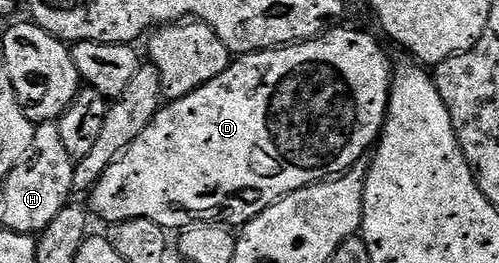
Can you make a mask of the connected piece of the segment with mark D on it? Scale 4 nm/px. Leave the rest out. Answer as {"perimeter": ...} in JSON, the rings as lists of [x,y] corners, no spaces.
{"perimeter":[[[336,28],[319,38],[311,38],[308,42],[292,42],[289,46],[278,46],[275,50],[262,50],[256,54],[241,54],[232,61],[231,66],[221,72],[209,84],[197,88],[192,94],[183,98],[168,101],[157,112],[157,116],[133,140],[133,144],[125,153],[116,158],[109,168],[105,168],[105,176],[97,180],[89,195],[89,210],[103,221],[103,224],[128,222],[129,220],[153,220],[153,224],[162,226],[168,232],[178,232],[184,226],[192,226],[198,222],[223,222],[232,228],[241,228],[251,218],[265,208],[281,200],[286,194],[297,192],[301,188],[311,186],[328,178],[347,173],[356,162],[364,161],[363,153],[370,151],[378,143],[383,133],[383,121],[387,119],[387,97],[391,94],[393,65],[387,50],[371,34],[363,30],[347,30]]]}

